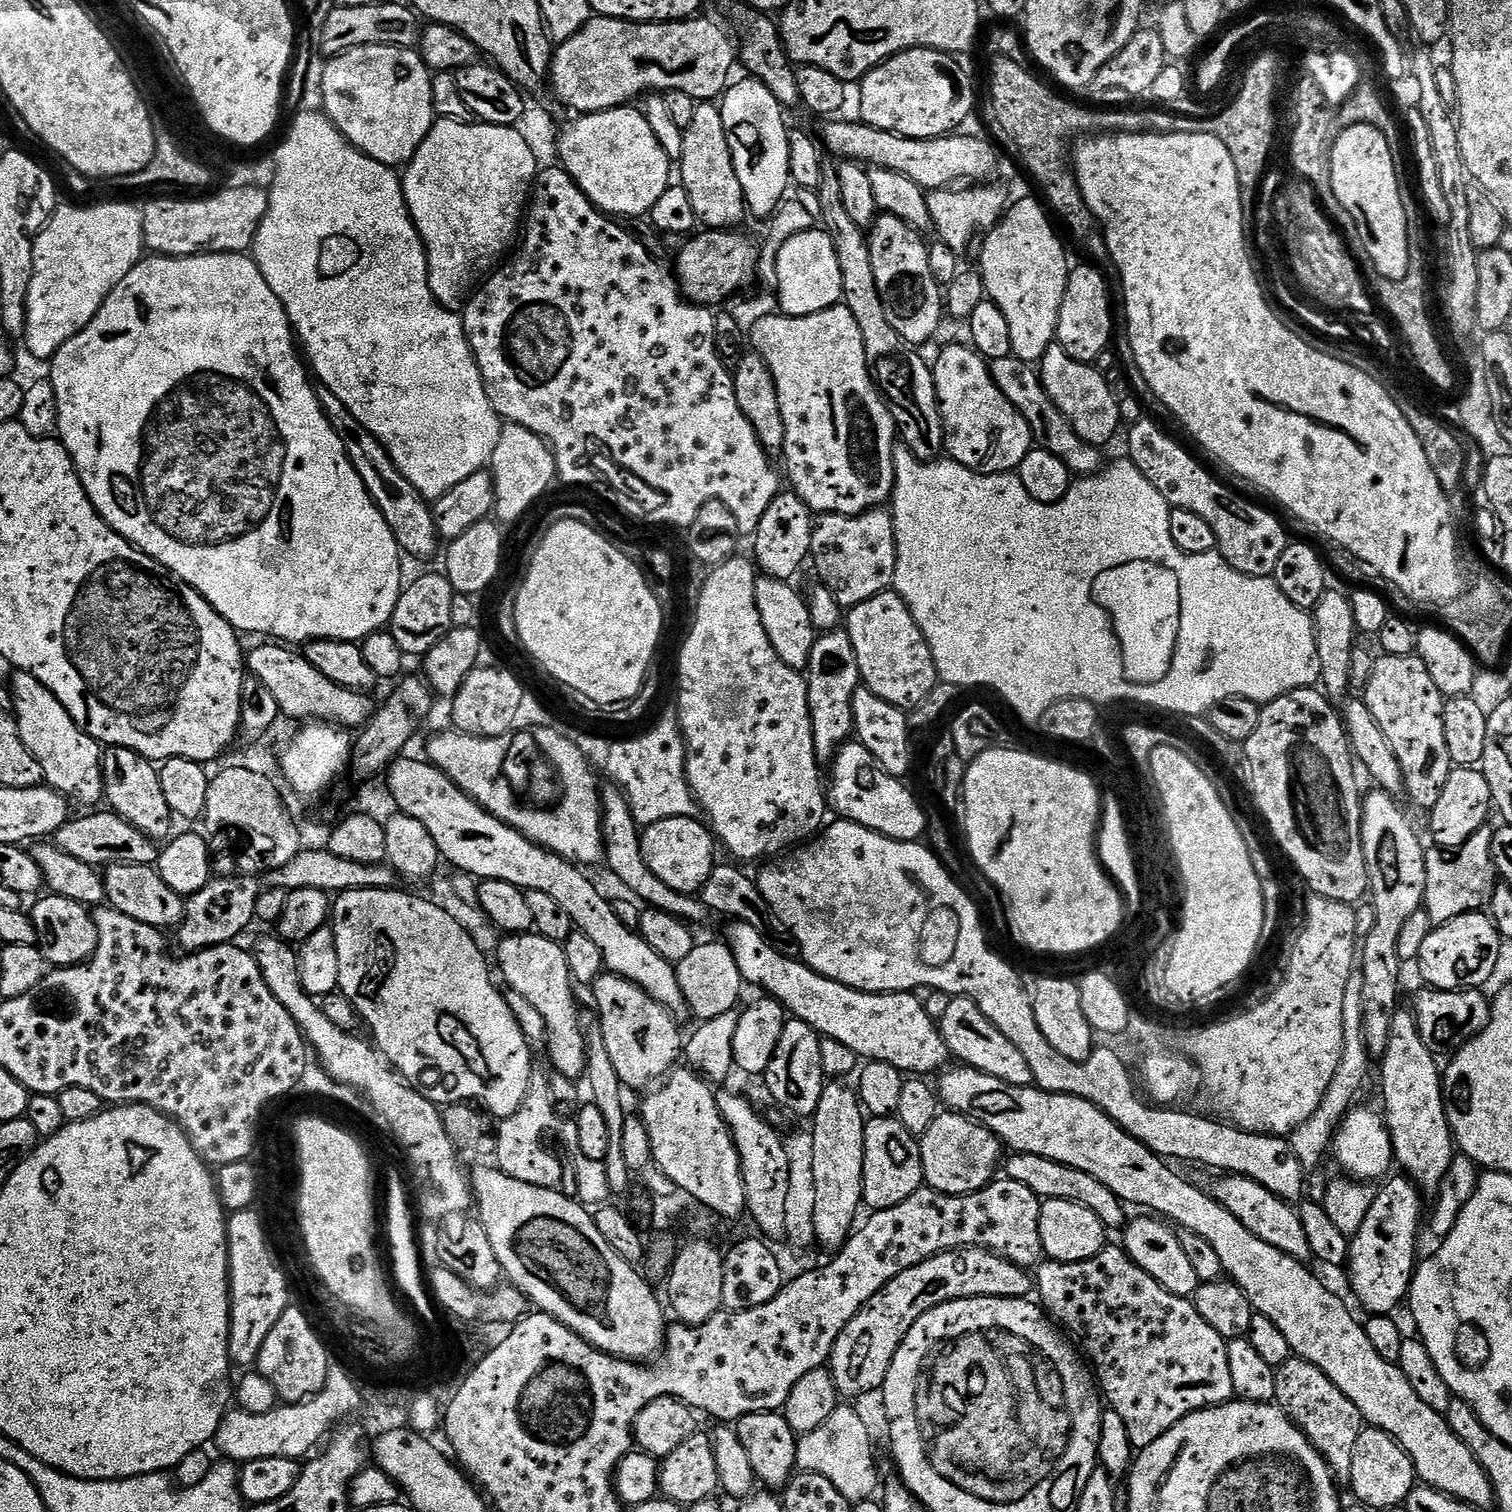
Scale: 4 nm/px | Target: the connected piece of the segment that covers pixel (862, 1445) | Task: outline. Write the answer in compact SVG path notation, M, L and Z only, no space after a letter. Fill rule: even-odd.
M837 1406L817 1429L803 1433L796 1442L796 1466L799 1471L822 1474L834 1482L838 1494L852 1498L859 1488L876 1484L876 1456L872 1453L872 1436L864 1420L852 1408Z

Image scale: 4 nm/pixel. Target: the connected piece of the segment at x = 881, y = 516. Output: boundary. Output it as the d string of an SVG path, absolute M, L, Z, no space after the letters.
M878 507L857 516L821 515L812 530L810 564L816 567L820 575L819 583L828 588L830 594L834 594L836 601L845 610L866 602L866 598L874 598L874 594L889 591L893 587L892 579L896 569L896 531L891 511Z

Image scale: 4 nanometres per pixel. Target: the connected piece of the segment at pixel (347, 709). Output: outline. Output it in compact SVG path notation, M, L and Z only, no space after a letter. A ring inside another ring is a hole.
M260 642L252 653L247 653L246 668L258 678L258 682L262 682L262 686L268 687L281 713L292 720L323 722L345 730L360 730L372 719L374 704L372 706L371 695L338 686L338 682L330 682L322 670L314 670L314 666L310 666L310 662L306 662L299 651L283 643Z

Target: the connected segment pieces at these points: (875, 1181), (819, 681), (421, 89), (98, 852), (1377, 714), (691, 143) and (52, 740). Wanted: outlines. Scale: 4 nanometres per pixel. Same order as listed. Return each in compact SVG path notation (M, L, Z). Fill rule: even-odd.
M895 1116L871 1117L864 1125L864 1204L872 1210L898 1206L898 1202L906 1202L906 1198L910 1198L910 1194L917 1192L923 1184L919 1139L912 1136Z
M847 630L822 632L817 635L814 650L810 650L806 679L808 682L808 705L812 711L816 759L821 762L831 762L835 760L840 747L849 743L850 737L853 735L854 710L852 709L852 703L854 702L854 694L862 686L860 671L858 670L858 658L854 654L854 646L850 642L850 634Z
M364 44L331 57L318 76L318 92L324 95L322 111L336 123L336 129L360 152L389 166L404 166L414 158L418 146L434 123L432 110L433 73L419 51L388 44Z
M111 810L96 812L93 816L80 816L69 819L56 832L54 843L70 858L86 862L93 866L111 866L114 864L151 864L155 865L160 858L157 841L151 840L142 830L138 830L128 820L122 819Z
M1419 654L1410 656L1375 657L1370 674L1370 682L1362 689L1362 698L1374 714L1374 722L1382 726L1398 766L1402 766L1404 792L1418 807L1431 810L1446 786L1454 767L1450 750L1446 746L1444 729L1444 702L1446 697L1434 686L1426 662Z
M712 102L697 103L694 119L684 129L682 158L678 162L678 176L682 187L690 194L697 221L708 230L732 230L746 216L742 182L734 170L734 158L730 154L730 142L726 142L726 126L722 126L722 114Z
M16 670L11 674L13 675L12 681L10 681L12 712L15 715L16 725L26 750L30 750L30 754L34 754L34 758L38 758L38 766L42 766L44 784L56 792L61 792L72 802L76 803L77 800L80 804L96 804L100 800L101 803L106 796L106 781L100 741L90 738L90 734L82 731L74 722L74 718L70 718L66 706L62 706L62 702L58 702L58 698L54 698L54 694L50 690L46 690L46 686L42 686L42 682L38 682L38 678L34 678L32 673Z

